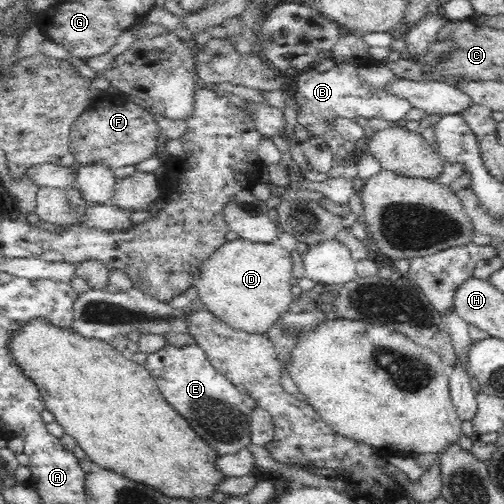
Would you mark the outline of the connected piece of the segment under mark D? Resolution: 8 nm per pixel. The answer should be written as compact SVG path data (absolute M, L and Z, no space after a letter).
M236 238L226 241L202 264L194 285L204 308L234 329L265 333L289 307L292 298L292 255L278 243Z

